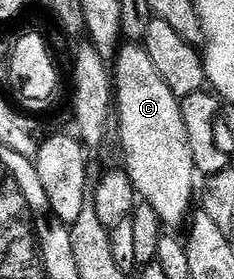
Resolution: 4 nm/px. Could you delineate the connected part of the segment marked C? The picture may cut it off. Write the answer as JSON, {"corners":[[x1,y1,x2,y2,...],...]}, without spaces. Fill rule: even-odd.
{"corners":[[144,49,134,55,118,54,115,59,115,111,121,114,121,151,125,154,123,170,129,174,133,189,144,202,153,206,158,218,188,220,189,206,194,206,195,168,187,145,181,104,155,73,151,57]]}

